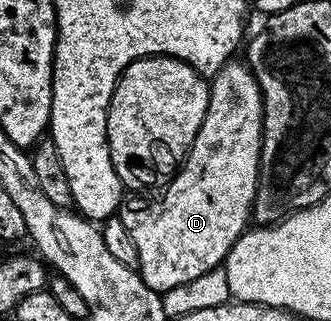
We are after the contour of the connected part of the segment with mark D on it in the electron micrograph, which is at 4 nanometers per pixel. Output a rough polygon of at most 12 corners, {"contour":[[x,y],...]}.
{"contour":[[212,78],[158,201],[120,208],[156,293],[229,257],[262,168],[262,91]]}

